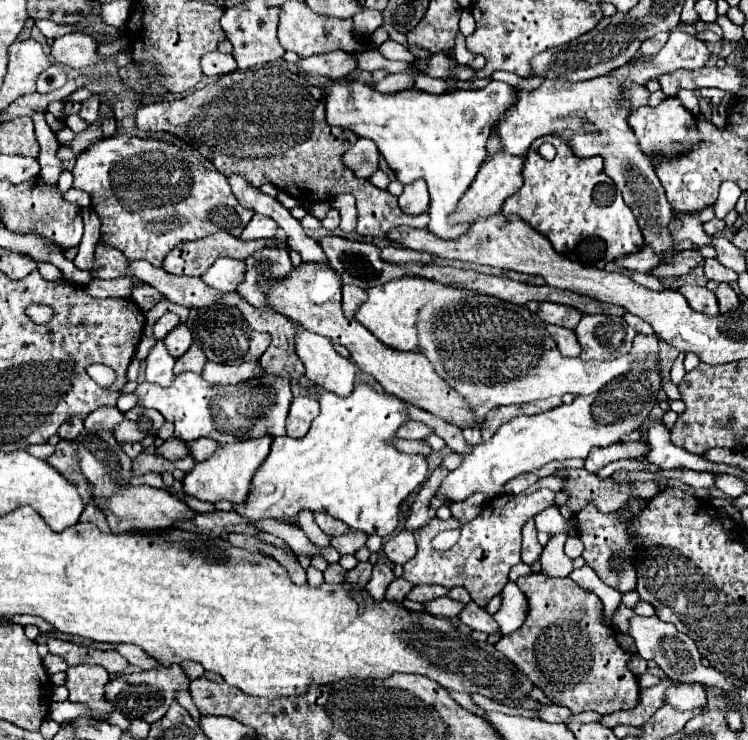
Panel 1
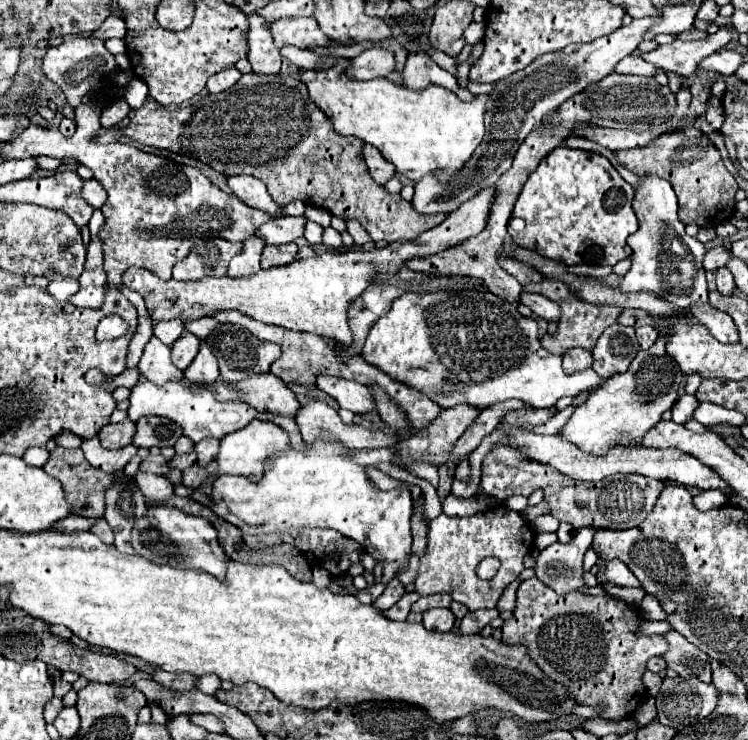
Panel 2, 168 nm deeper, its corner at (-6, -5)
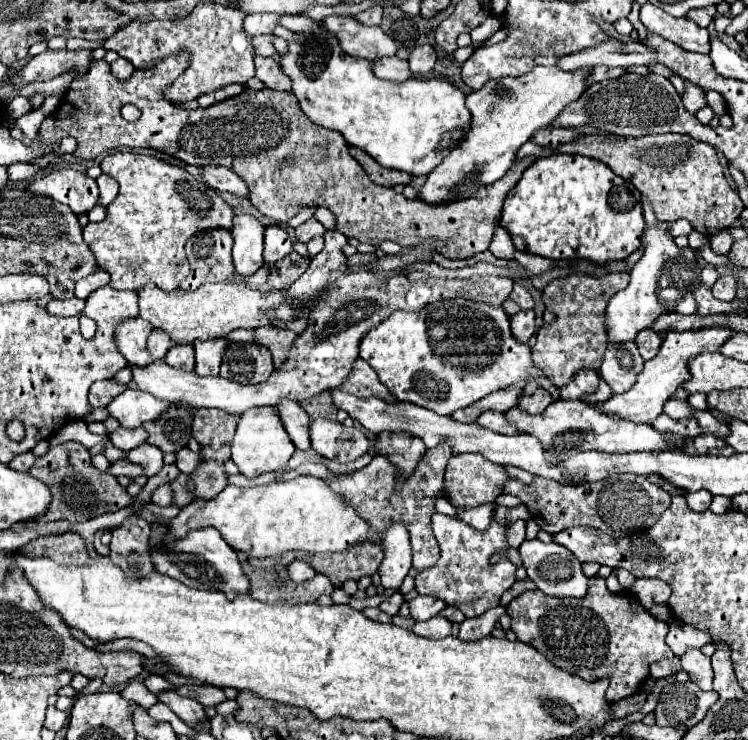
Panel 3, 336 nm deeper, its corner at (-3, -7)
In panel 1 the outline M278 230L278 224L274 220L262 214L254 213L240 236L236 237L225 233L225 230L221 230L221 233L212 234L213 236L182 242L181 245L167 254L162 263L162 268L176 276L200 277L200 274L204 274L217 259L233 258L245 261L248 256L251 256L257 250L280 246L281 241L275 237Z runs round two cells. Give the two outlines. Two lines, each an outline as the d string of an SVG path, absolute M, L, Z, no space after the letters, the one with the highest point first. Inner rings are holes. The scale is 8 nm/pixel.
M254 213L238 237L244 241L260 241L262 238L275 237L278 230L278 224L274 220L262 214Z
M225 230L212 235L200 240L182 242L176 249L171 250L167 254L162 263L162 268L166 272L176 276L200 277L200 274L204 274L217 259L233 258L245 261L248 256L257 252L257 250L262 250L265 247L274 248L281 245L281 241L277 240L276 237L262 238L260 241L244 241L232 234L225 233Z

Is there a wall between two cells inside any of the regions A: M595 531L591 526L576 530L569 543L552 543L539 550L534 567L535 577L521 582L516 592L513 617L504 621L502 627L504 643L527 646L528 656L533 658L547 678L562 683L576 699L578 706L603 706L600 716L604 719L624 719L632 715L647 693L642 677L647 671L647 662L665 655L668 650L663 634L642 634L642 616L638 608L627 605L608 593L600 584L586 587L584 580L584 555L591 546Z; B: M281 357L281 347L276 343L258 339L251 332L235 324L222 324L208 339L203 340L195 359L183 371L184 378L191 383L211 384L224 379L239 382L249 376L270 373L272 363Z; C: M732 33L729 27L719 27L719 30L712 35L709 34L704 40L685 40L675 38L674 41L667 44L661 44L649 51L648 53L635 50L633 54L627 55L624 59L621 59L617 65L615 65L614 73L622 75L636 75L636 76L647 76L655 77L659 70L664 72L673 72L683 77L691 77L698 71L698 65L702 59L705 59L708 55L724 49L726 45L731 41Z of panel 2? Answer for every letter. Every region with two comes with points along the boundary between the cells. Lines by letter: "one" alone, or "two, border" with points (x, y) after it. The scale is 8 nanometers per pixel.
A: two, border (535, 577), (557, 593), (578, 590), (585, 594), (602, 594), (607, 596)
B: two, border (201, 342), (205, 343), (214, 354), (220, 378)
C: two, border (633, 54), (647, 60), (660, 69)

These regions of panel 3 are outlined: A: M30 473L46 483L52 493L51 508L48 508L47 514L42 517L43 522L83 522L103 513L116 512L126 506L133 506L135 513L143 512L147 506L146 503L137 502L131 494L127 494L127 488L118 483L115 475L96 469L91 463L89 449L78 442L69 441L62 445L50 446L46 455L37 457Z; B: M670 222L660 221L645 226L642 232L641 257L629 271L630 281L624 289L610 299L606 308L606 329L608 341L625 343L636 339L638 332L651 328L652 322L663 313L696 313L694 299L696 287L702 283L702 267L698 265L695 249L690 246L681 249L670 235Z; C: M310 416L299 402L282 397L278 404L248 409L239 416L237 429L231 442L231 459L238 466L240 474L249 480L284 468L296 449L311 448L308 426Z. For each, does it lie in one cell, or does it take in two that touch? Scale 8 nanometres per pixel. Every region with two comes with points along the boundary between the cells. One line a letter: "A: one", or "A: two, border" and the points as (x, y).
A: one
B: one
C: two, border (274, 407), (276, 414), (281, 420), (283, 429), (296, 448)

